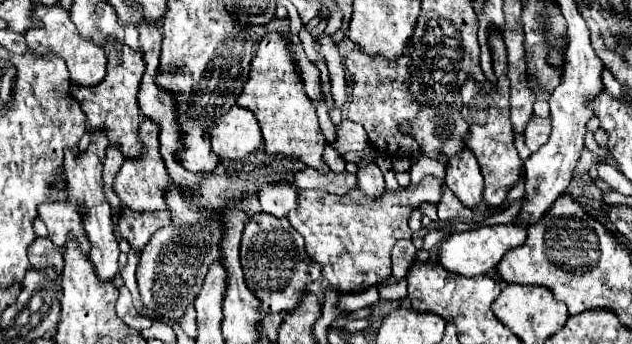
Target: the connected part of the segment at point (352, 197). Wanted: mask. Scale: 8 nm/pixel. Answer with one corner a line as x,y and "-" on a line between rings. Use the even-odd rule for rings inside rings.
427,175
417,187
409,185
397,193
385,191
381,199
365,199
359,189
353,189
347,195
305,189
299,193
299,209
289,211
287,219
293,229
303,235
307,255
321,263
323,277
339,293
365,291
391,273
393,245
399,239
411,239
413,231
407,225
407,207
415,209
425,201
437,203
441,197
441,185
443,179

